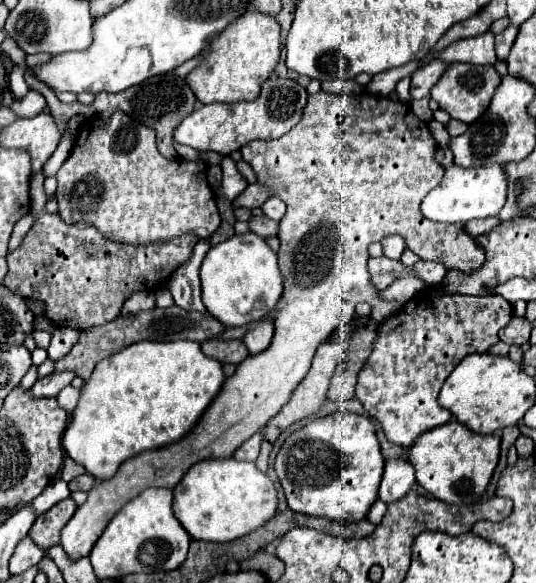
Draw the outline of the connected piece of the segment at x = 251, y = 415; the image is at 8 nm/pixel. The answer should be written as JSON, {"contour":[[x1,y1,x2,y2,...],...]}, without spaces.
{"contour":[[316,93,308,97,304,115,296,127,292,127,286,135,272,141,250,141,244,145,242,159,252,165,258,175,258,181,276,189,276,195,286,203,286,215,280,221,280,251,278,251,278,265,284,277,284,293,276,305,278,317,274,321,274,339,266,353,258,353,254,357,246,357,236,373,226,379,222,385,222,393,214,399,214,405,206,409,198,427,192,429,188,437,182,441,168,445,166,449,158,449,152,453,140,453,126,461,118,473,110,481,102,481,88,491,88,499,80,505,74,517,66,523,60,531,60,547,72,561,88,557,94,543,102,535,108,521,140,491,146,487,168,487,174,485,186,475,186,471,204,461,204,459,226,459,232,457,234,451,250,439,258,429,262,429,292,397,294,389,306,377,312,357,328,339,334,329,340,325,349,324,355,314,358,303,368,303,372,307,372,319,386,321,388,317,396,315,402,305,394,301,386,301,370,281,370,273,366,269,368,261,368,245,374,241,382,241,382,237,390,233,398,233,406,239,408,249,416,251,420,259,438,261,446,269,460,269,470,273,480,267,484,261,482,249,474,243,470,235,464,233,464,225,442,225,436,221,426,221,420,215,420,201,424,195,434,189,444,175,444,169,436,165,434,151,436,143,426,129,428,125,420,121,406,103,392,101,382,95,328,95]]}

